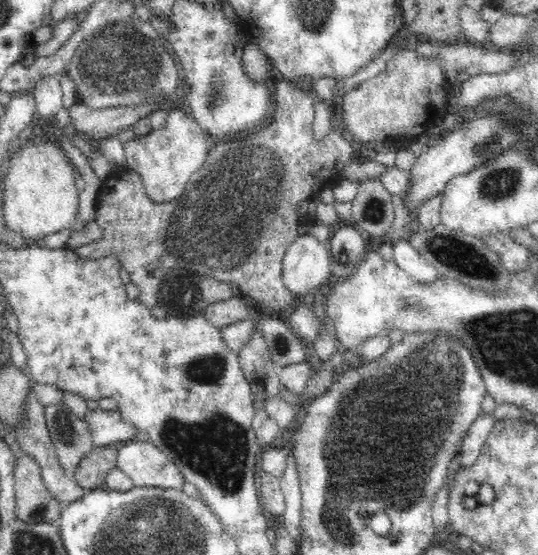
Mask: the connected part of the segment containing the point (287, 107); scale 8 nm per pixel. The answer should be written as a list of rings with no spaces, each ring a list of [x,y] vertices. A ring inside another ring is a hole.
[[[275,76],[275,100],[273,101],[275,101],[277,106],[273,117],[270,119],[270,124],[266,128],[260,131],[250,131],[245,138],[235,140],[235,142],[227,142],[227,144],[225,144],[225,140],[227,139],[224,139],[222,141],[215,141],[212,144],[203,166],[190,176],[185,190],[180,197],[175,197],[166,203],[153,203],[152,200],[148,198],[142,180],[137,172],[131,169],[120,169],[116,173],[113,172],[113,174],[103,181],[98,196],[95,222],[101,227],[103,236],[95,242],[78,246],[76,249],[73,249],[72,252],[79,257],[93,260],[99,260],[99,258],[104,258],[105,256],[109,256],[109,254],[115,254],[120,258],[120,262],[122,263],[121,267],[125,268],[125,271],[129,273],[131,278],[130,283],[135,284],[140,289],[138,300],[150,309],[157,304],[157,292],[159,292],[166,273],[170,269],[178,267],[186,269],[187,271],[193,271],[199,275],[215,278],[223,283],[229,283],[236,289],[236,292],[241,292],[241,294],[245,296],[245,299],[248,300],[263,317],[285,318],[286,314],[289,314],[289,310],[291,310],[297,302],[294,295],[287,291],[283,281],[283,257],[285,257],[290,244],[299,236],[297,233],[297,225],[300,223],[297,215],[298,206],[299,204],[303,204],[307,199],[317,197],[325,186],[331,186],[332,189],[333,186],[337,184],[339,172],[351,162],[349,156],[351,156],[351,152],[353,152],[353,142],[343,140],[343,136],[341,136],[341,134],[335,134],[335,132],[331,132],[331,134],[325,133],[320,139],[315,137],[314,118],[316,103],[315,98],[311,96],[310,89],[301,89],[293,81],[287,80],[286,77]]]

